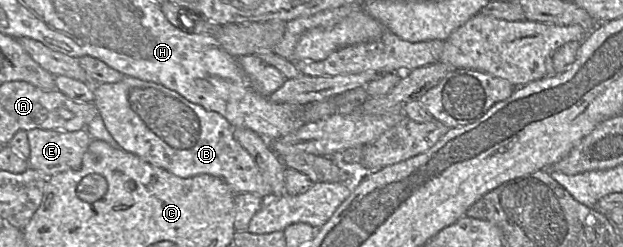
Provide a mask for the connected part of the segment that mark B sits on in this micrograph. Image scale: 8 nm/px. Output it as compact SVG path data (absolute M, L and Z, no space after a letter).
M125 76L117 83L100 83L92 86L93 104L98 110L98 115L123 151L132 153L177 177L212 175L224 181L236 194L254 193L264 200L271 197L271 188L265 183L255 161L235 140L233 127L220 114L207 111L202 106L189 102L177 92L161 84L134 77Z

